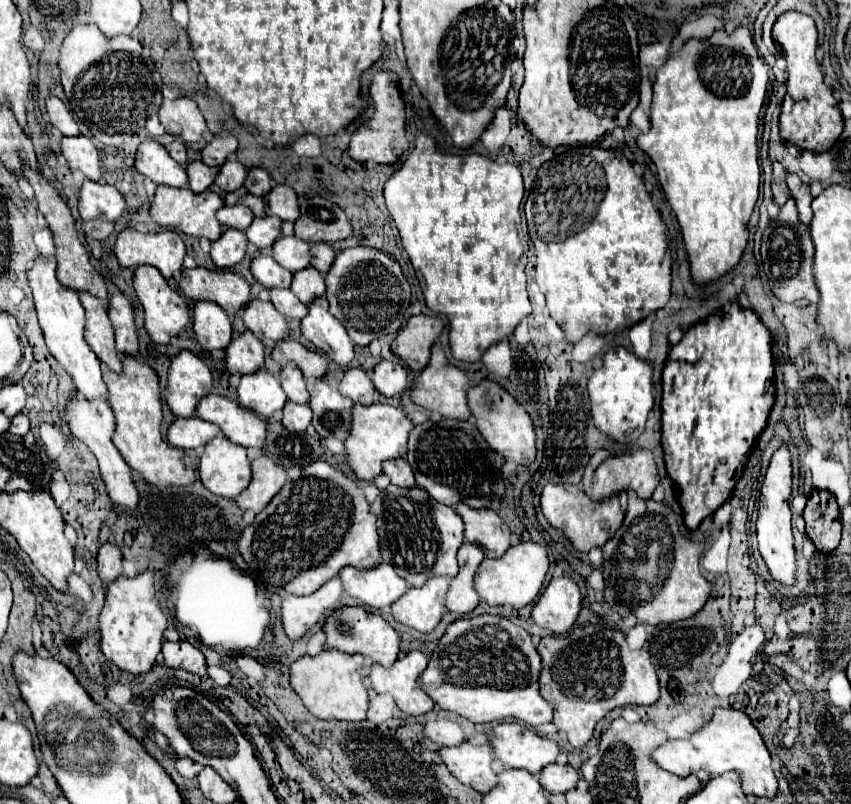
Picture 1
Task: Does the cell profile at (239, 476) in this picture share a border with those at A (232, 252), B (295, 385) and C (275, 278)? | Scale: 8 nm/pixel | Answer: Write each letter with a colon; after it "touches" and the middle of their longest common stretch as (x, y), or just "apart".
A: apart
B: apart
C: apart

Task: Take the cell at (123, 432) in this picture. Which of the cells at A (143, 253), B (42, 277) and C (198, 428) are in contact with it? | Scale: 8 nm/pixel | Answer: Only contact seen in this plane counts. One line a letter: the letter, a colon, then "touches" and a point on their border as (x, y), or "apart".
A: apart
B: touches (104, 382)
C: touches (173, 445)

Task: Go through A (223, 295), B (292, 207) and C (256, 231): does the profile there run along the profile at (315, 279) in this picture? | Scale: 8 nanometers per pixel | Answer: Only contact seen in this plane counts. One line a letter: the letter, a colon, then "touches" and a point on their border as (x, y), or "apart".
A: apart
B: apart
C: apart

